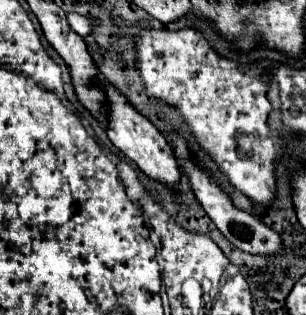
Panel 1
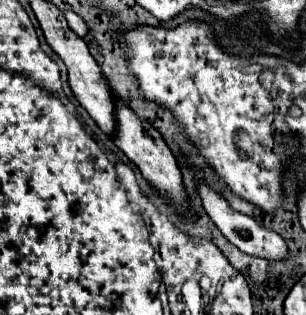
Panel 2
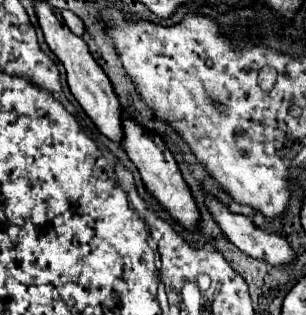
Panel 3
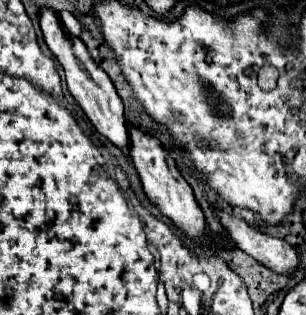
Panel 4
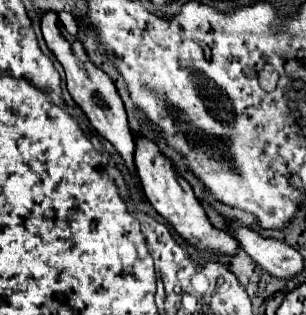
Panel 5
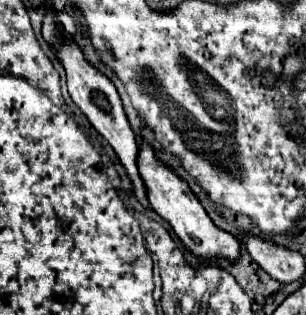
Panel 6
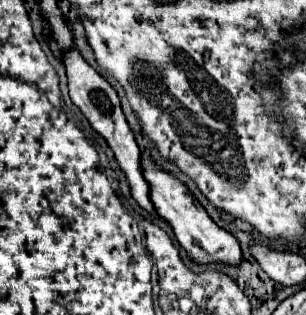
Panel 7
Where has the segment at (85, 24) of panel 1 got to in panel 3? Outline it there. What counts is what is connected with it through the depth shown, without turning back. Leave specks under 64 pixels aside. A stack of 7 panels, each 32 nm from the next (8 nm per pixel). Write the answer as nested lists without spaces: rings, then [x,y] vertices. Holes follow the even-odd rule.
[[[64,10],[64,12],[62,12],[62,16],[64,16],[64,20],[66,20],[68,28],[70,28],[76,36],[82,36],[82,34],[84,34],[84,22],[82,22],[76,14],[72,14],[70,10]]]

